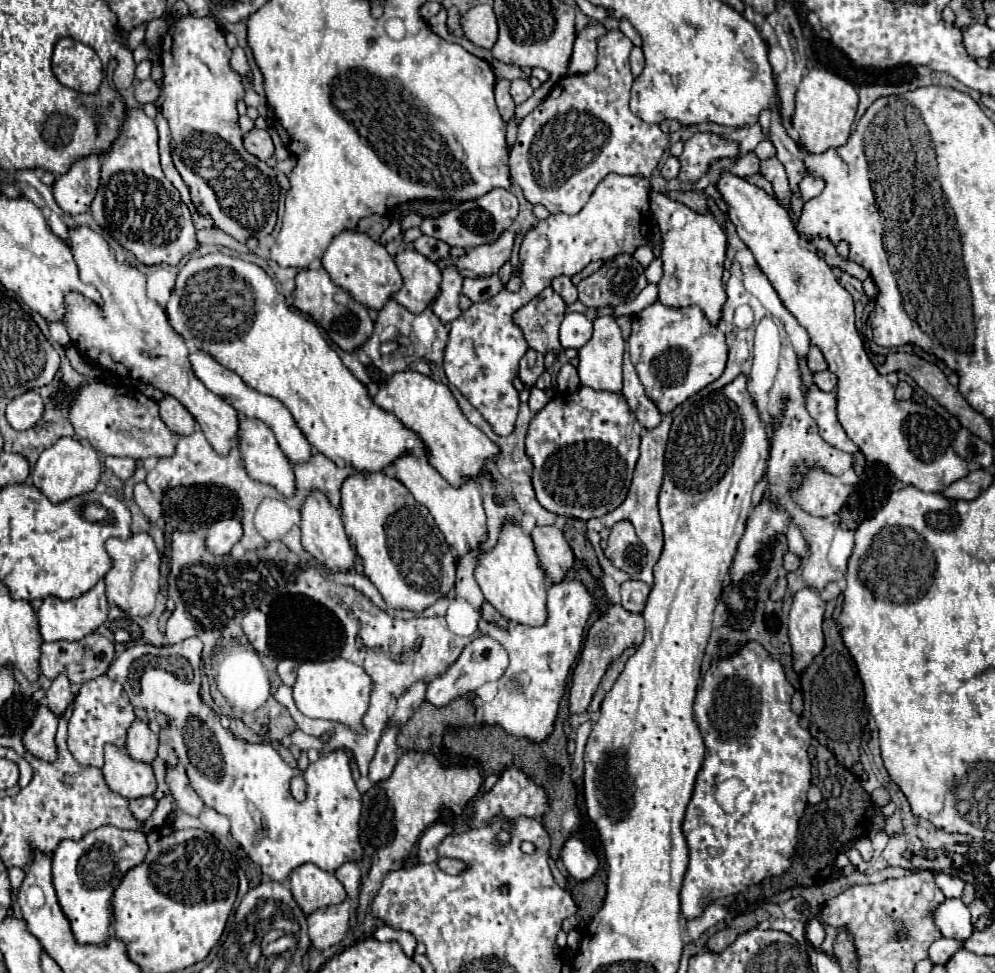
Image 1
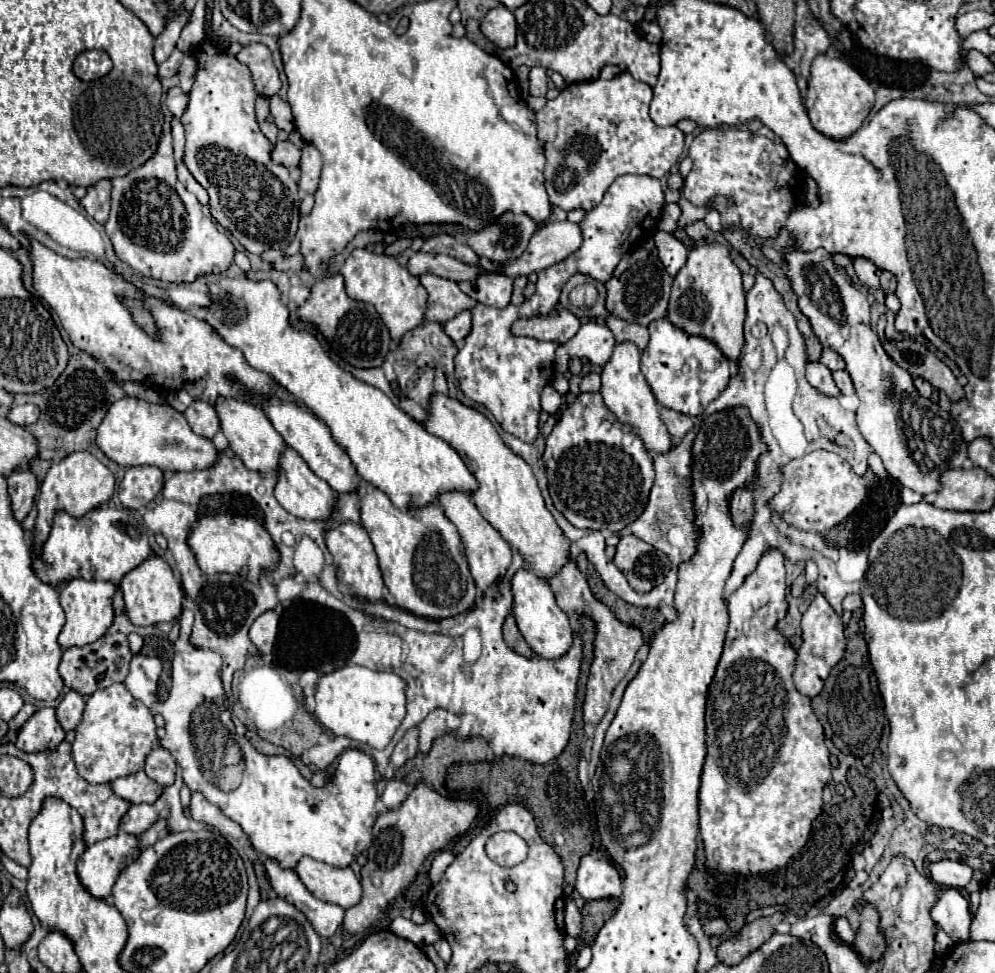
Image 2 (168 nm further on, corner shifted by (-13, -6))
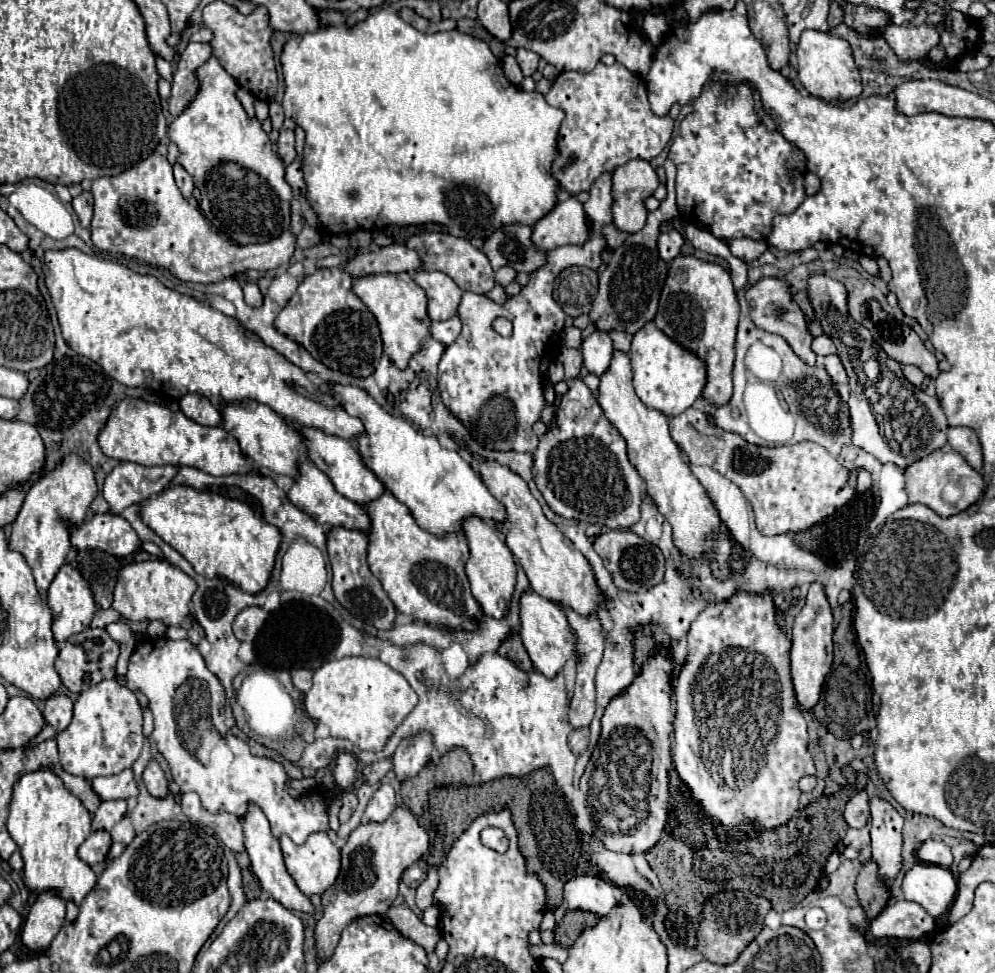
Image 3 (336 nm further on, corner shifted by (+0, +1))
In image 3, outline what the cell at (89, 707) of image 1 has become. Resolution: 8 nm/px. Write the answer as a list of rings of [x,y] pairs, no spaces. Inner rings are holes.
[[[104,680],[86,692],[82,692],[74,704],[74,718],[66,730],[62,730],[56,736],[56,742],[60,746],[60,764],[64,772],[82,776],[86,780],[92,780],[96,776],[114,776],[126,768],[132,768],[132,764],[138,760],[144,744],[142,734],[142,708],[134,696],[132,690],[120,686],[116,680]]]

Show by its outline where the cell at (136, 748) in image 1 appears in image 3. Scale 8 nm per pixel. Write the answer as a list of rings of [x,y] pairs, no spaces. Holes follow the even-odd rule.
[[[150,762],[148,768],[144,770],[142,774],[142,780],[148,788],[148,792],[154,796],[154,798],[166,798],[168,796],[168,780],[162,772],[162,768],[158,766],[158,762]]]

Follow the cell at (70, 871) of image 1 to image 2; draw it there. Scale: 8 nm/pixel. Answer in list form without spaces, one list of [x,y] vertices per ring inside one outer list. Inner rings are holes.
[[[119,831],[115,837],[93,843],[77,861],[77,875],[95,899],[107,899],[119,873],[139,857],[139,839]]]

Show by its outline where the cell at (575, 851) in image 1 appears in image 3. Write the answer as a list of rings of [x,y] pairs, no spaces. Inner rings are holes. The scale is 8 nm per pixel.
[[[574,876],[564,886],[566,910],[594,912],[596,916],[608,916],[608,912],[622,900],[626,892],[598,876]]]

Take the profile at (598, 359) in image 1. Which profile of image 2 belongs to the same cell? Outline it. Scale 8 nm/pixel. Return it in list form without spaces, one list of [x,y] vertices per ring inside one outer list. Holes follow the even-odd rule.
[[[631,341],[617,343],[611,359],[601,369],[601,395],[605,399],[605,405],[617,415],[617,419],[625,425],[631,425],[637,431],[637,435],[645,443],[647,451],[665,453],[671,447],[671,437],[667,433],[665,423],[659,417],[657,401],[651,393],[651,387],[647,385],[647,381],[641,373],[639,357],[641,357],[641,353],[635,343],[631,343]]]

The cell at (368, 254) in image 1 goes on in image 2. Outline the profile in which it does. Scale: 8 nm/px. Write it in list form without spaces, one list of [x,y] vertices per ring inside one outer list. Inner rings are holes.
[[[355,249],[341,265],[339,273],[345,279],[347,295],[355,301],[373,305],[379,311],[379,317],[387,325],[395,343],[401,341],[403,333],[407,333],[423,321],[423,313],[427,307],[427,291],[421,287],[419,279],[407,271],[407,267],[399,265],[397,257],[385,253],[377,255],[367,249]]]

